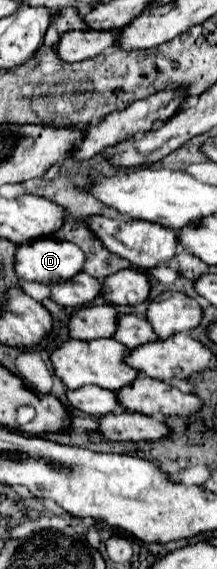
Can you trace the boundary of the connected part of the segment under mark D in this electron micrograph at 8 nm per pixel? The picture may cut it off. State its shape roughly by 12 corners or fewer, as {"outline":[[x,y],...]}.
{"outline":[[48,237],[16,251],[24,281],[66,283],[82,271],[84,251]]}

